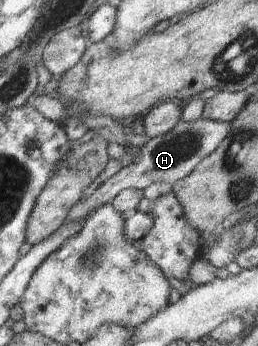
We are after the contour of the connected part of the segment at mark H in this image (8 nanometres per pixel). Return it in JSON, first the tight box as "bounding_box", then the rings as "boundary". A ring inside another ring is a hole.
{"bounding_box":[66,116,231,222],"boundary":[[[201,116],[196,121],[180,121],[165,134],[151,137],[147,143],[139,148],[136,157],[130,164],[123,167],[107,181],[102,183],[95,192],[85,200],[80,200],[70,208],[66,222],[85,220],[93,210],[110,203],[117,194],[128,188],[146,189],[153,183],[175,184],[182,178],[189,176],[193,169],[209,156],[227,136],[231,122],[219,122]]]}

